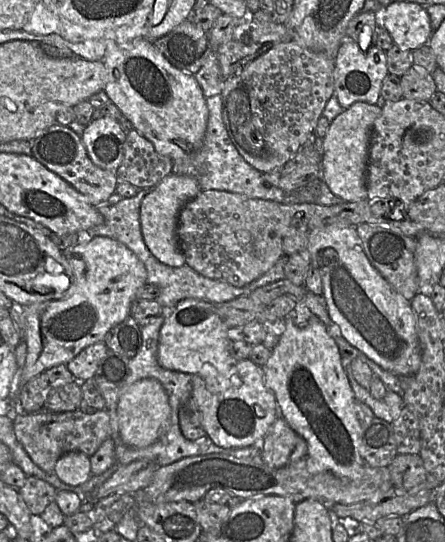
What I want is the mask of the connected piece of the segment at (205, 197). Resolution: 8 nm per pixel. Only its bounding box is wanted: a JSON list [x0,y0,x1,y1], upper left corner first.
[177,190,425,287]

